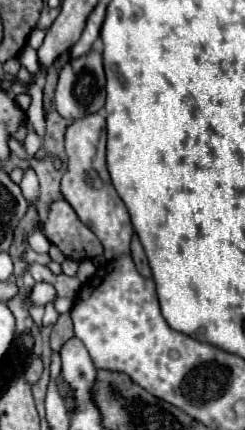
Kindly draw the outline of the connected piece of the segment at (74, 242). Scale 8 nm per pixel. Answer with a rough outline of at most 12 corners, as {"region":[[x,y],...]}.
{"region":[[65,199],[51,205],[43,233],[65,257],[103,253],[95,233]]}

